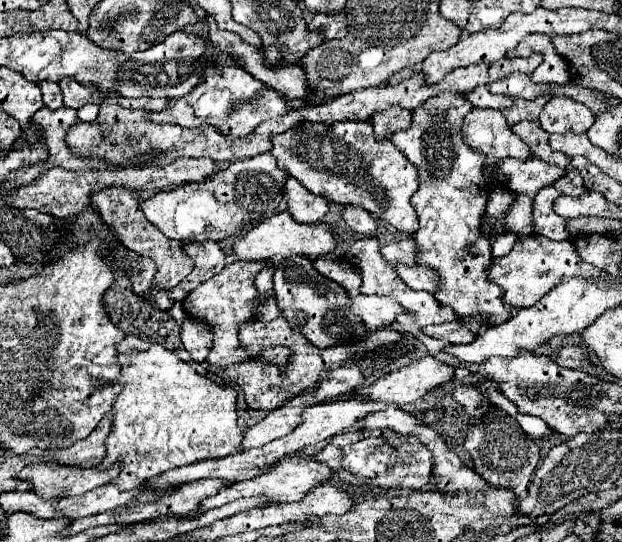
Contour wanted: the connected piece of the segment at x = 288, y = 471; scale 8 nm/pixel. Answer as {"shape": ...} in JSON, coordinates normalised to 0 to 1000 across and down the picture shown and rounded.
{"shape":[[[466,841],[466,845],[457,845],[453,852],[447,852],[447,860],[441,860],[434,871],[415,878],[415,882],[405,882],[405,886],[389,886],[389,889],[379,889],[360,904],[354,904],[347,915],[341,919],[331,919],[325,926],[325,937],[318,945],[312,945],[309,952],[315,948],[325,948],[338,937],[350,937],[357,930],[367,930],[367,926],[376,926],[376,923],[386,923],[386,919],[399,919],[399,915],[418,915],[418,919],[437,919],[441,926],[473,926],[473,923],[486,923],[502,900],[508,900],[511,893],[518,889],[527,889],[531,882],[537,878],[537,871],[521,856],[521,852],[511,852],[505,849],[502,841]]]}

